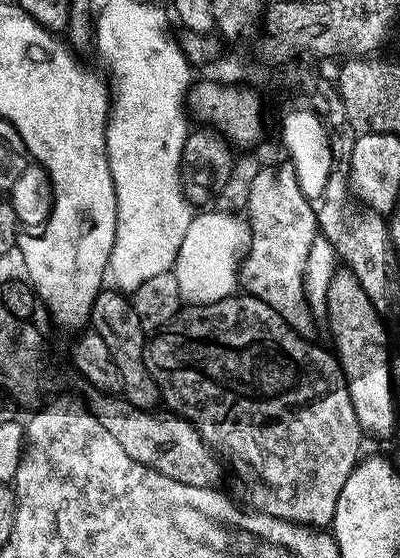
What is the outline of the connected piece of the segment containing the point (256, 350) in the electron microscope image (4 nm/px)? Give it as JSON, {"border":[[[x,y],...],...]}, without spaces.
{"border":[[[236,292],[230,298],[217,300],[213,304],[180,309],[179,315],[152,338],[155,339],[152,342],[150,339],[145,346],[147,368],[151,371],[151,379],[159,385],[162,401],[167,401],[166,409],[178,414],[180,418],[189,419],[212,450],[223,456],[228,454],[233,461],[251,469],[251,483],[247,486],[247,494],[255,501],[254,509],[260,514],[293,522],[297,526],[330,527],[337,512],[337,496],[341,496],[345,480],[349,480],[356,462],[360,461],[359,441],[364,441],[365,438],[363,430],[359,427],[357,412],[353,412],[353,400],[349,396],[347,379],[343,377],[339,359],[334,353],[330,349],[322,350],[319,346],[310,346],[307,343],[308,339],[298,334],[276,310],[269,308],[269,304],[246,292]]]}

